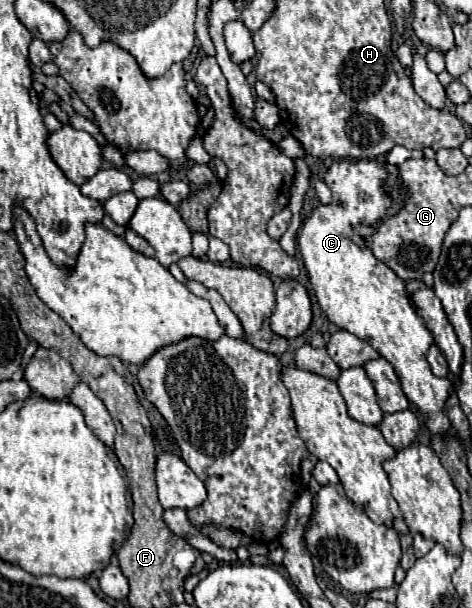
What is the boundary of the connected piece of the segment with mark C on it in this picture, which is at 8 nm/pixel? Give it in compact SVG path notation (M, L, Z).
M382 159L334 161L324 175L324 183L332 191L332 205L316 207L298 231L296 241L316 299L328 319L340 329L368 341L394 367L404 395L424 415L430 433L444 435L450 428L444 407L454 387L450 379L436 377L430 371L426 351L432 345L432 333L418 317L404 281L388 265L374 259L362 237L352 231L354 225L376 225L386 217L392 205L382 185L386 177L388 171Z

